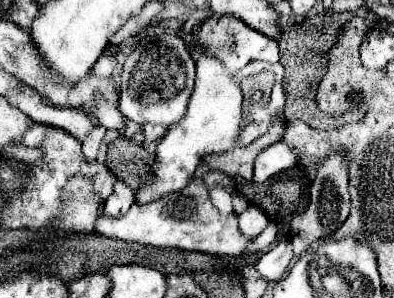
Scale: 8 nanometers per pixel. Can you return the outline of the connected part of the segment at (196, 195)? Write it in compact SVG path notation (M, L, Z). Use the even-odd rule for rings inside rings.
M192 179L192 183L186 185L180 193L170 193L146 205L132 203L128 213L122 217L100 215L96 219L94 233L152 247L178 247L188 251L200 251L210 255L232 255L232 257L244 255L250 247L250 239L244 237L238 229L236 215L222 215L212 205L208 189L202 179Z

